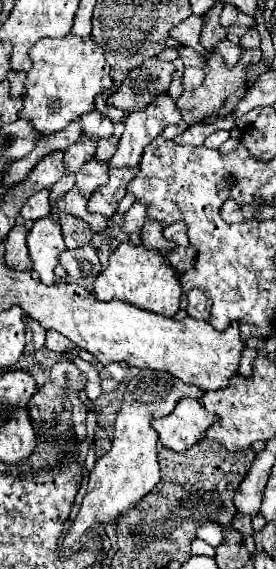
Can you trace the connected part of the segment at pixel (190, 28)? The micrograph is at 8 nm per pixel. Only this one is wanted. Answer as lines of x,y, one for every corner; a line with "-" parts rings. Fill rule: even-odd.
188,17
186,21
182,21
178,27
174,27
170,31
170,37
172,39
180,39
180,43
192,47
194,51
198,51
201,57
204,59
203,70
205,73
208,73
210,66
208,63
207,55
208,51
200,45
200,29
202,29
202,17

